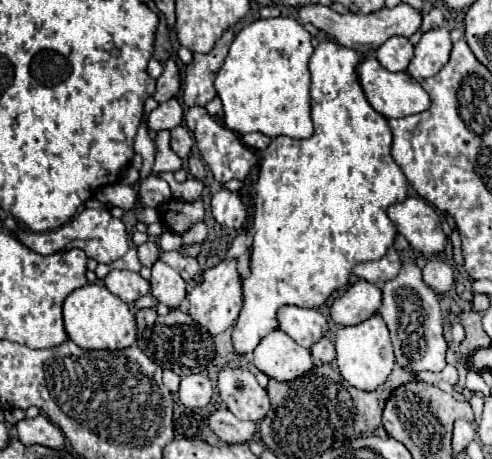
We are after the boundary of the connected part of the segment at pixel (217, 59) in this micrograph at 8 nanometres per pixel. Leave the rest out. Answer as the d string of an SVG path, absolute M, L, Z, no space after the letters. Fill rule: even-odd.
M225 31L211 53L195 53L193 61L185 73L185 87L183 87L183 103L187 107L193 105L207 105L217 93L213 87L215 75L227 57L227 47L231 47L233 31Z

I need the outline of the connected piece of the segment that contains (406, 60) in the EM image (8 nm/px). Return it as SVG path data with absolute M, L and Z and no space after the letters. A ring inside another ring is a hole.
M393 35L377 49L379 63L389 71L405 71L413 59L413 45L401 35Z

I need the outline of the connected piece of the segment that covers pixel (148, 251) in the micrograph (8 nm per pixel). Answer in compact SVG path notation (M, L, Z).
M149 239L147 243L139 245L139 261L143 267L153 267L153 263L159 259L159 247L153 239Z

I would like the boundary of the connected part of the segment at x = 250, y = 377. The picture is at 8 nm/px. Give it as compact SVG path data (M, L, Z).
M221 369L219 393L227 409L239 419L259 423L271 409L267 391L259 387L255 375L249 369Z

